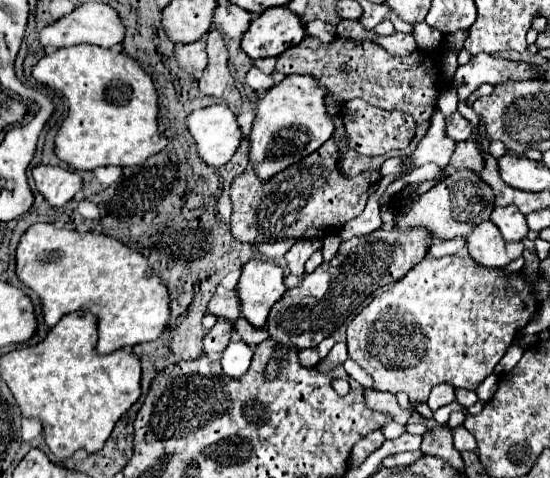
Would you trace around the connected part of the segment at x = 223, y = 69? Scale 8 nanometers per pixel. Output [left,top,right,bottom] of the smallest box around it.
[199,29,241,109]

